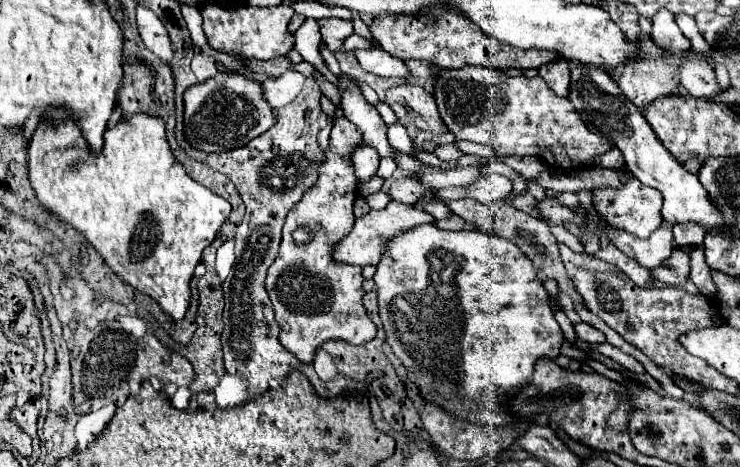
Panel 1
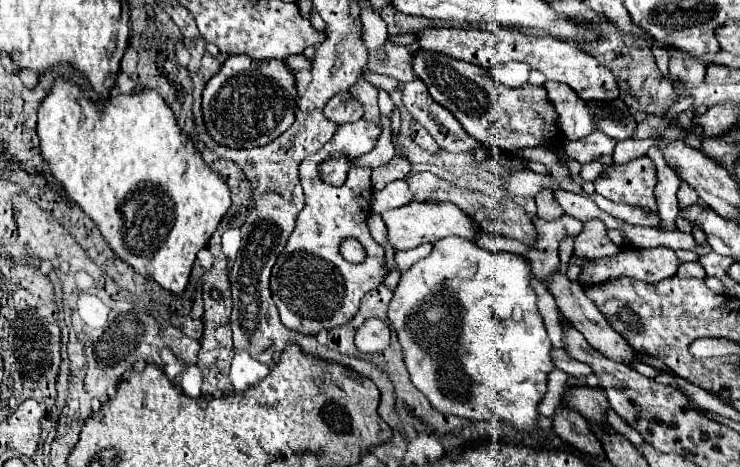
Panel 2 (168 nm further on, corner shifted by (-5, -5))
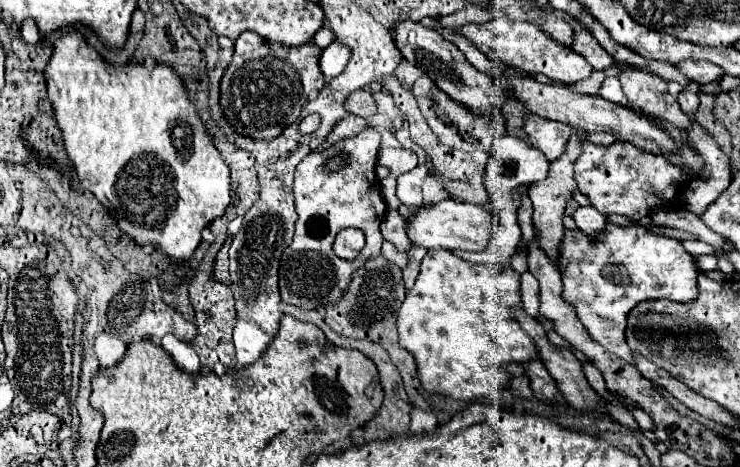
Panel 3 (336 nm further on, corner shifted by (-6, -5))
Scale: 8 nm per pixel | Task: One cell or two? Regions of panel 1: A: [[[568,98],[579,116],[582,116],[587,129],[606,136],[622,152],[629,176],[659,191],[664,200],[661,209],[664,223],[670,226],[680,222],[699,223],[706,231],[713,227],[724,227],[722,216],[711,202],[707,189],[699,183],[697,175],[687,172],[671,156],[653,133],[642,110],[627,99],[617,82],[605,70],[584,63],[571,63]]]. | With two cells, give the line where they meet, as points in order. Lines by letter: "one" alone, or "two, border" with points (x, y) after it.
A: one

